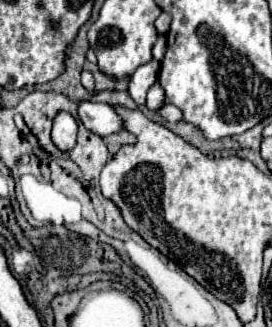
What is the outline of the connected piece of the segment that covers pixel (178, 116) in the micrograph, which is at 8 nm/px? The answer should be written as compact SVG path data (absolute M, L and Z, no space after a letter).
M172 104L162 106L158 112L160 112L160 116L162 116L164 120L168 120L168 122L178 122L178 120L182 120L182 110L176 108L176 106L172 106Z

